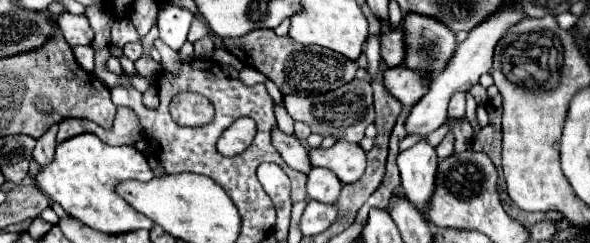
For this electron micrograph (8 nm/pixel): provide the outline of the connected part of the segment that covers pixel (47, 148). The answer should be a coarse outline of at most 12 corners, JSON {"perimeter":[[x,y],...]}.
{"perimeter":[[50,128],[34,148],[38,166],[54,160],[56,128]]}

